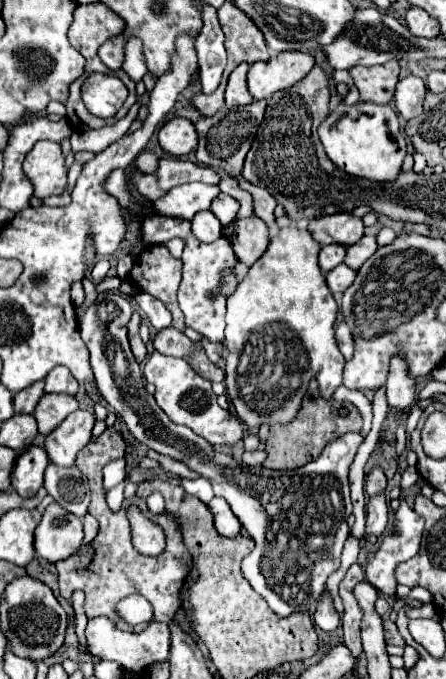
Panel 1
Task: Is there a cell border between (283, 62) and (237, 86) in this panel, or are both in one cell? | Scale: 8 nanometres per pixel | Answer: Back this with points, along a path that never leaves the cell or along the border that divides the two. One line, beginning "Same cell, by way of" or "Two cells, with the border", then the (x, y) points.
Two cells, with the border (250, 65), (247, 74), (247, 84), (249, 92), (253, 95), (254, 101)

